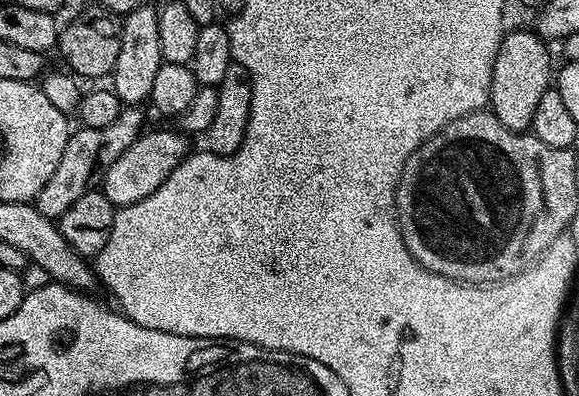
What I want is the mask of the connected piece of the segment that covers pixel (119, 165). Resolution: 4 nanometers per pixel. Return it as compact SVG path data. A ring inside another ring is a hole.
M174 127L156 129L152 133L143 132L136 143L132 143L132 147L128 147L128 151L124 151L120 159L116 159L116 163L108 167L100 182L101 193L116 207L140 203L140 199L152 195L152 191L156 191L156 187L160 187L160 183L164 183L164 179L168 179L168 175L176 171L176 167L180 167L180 163L192 149L186 141L189 141L187 134Z

